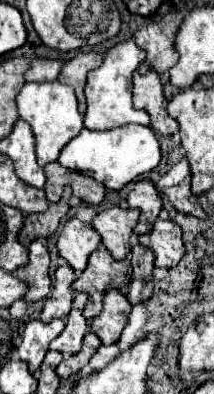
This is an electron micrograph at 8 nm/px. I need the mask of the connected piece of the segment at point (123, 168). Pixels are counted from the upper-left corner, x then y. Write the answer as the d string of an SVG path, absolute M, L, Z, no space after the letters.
M123 125L107 131L83 129L71 143L61 151L59 163L71 171L89 173L93 179L109 189L121 189L139 175L151 173L161 161L159 141L149 127L143 125Z

